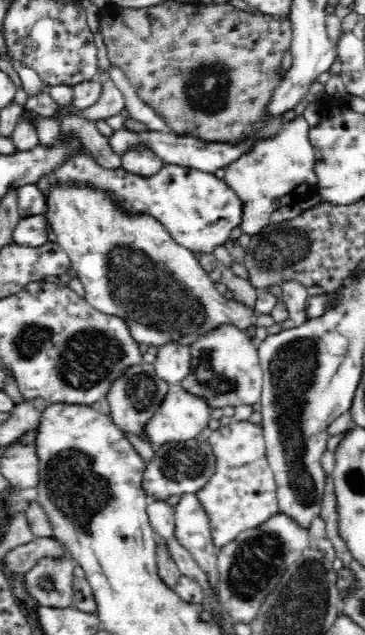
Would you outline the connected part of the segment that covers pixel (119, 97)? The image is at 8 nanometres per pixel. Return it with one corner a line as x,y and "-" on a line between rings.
109,72
98,73
94,78
102,86
102,95
95,105
83,111
83,117
90,122
107,119
112,115
117,115
125,108
125,100
119,88
111,80

